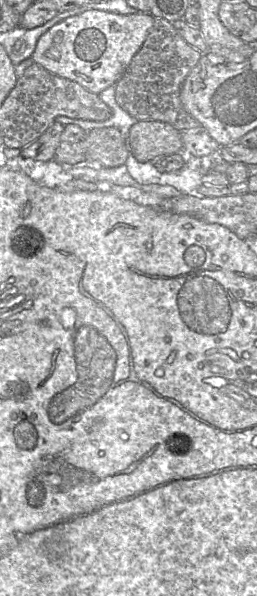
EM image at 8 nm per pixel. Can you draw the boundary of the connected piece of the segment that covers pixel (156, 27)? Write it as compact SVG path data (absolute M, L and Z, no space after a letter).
M154 18L145 41L114 85L116 102L138 121L166 122L180 132L201 127L185 110L180 98L182 84L201 54L182 38L171 22Z

